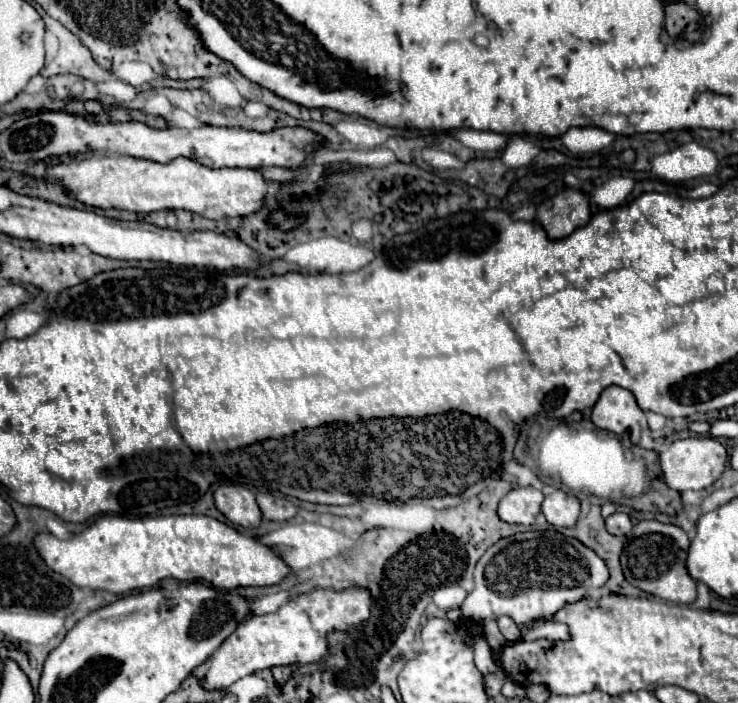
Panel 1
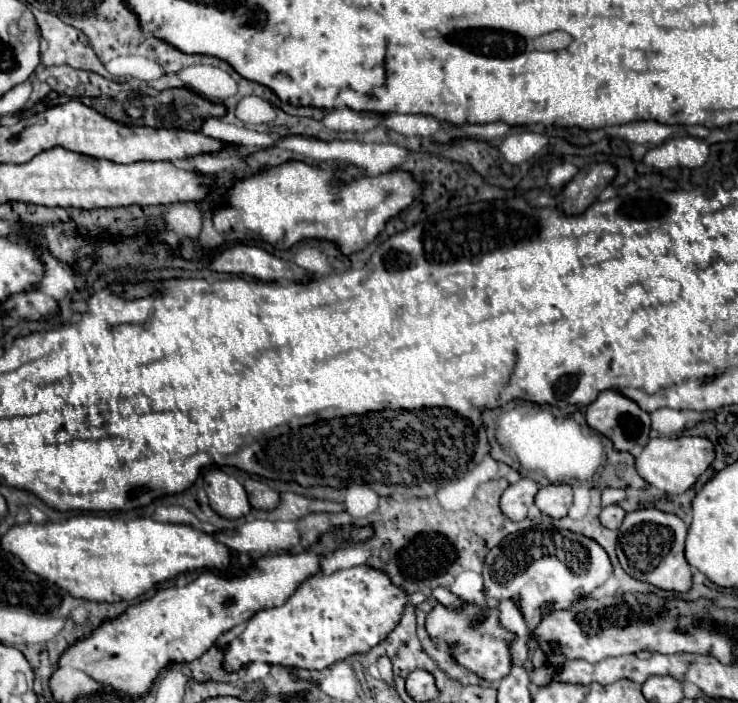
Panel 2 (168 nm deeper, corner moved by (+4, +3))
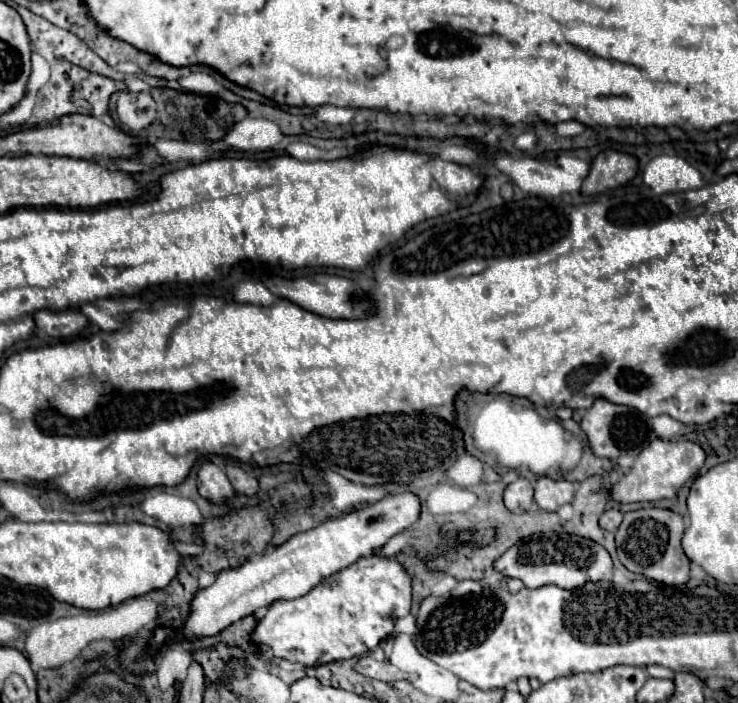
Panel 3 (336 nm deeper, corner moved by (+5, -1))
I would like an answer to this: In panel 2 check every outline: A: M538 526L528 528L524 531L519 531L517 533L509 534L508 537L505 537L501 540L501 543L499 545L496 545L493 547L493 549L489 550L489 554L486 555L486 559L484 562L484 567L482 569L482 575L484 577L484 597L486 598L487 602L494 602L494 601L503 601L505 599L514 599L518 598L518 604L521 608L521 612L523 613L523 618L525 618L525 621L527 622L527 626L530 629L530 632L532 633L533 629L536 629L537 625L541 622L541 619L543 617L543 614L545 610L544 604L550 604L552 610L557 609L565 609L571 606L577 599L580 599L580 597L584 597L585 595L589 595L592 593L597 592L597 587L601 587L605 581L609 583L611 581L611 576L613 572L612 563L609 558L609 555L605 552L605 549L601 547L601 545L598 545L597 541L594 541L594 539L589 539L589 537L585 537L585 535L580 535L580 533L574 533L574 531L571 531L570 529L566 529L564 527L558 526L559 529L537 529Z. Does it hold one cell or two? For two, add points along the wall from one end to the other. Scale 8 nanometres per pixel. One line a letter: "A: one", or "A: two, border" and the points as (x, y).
A: one

